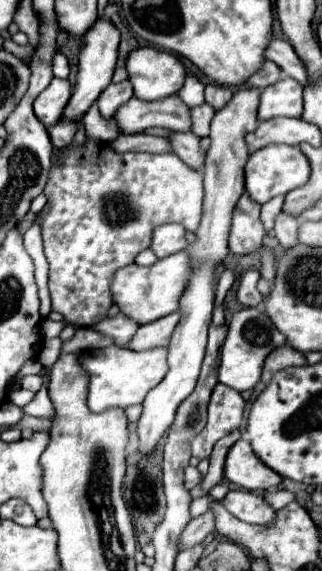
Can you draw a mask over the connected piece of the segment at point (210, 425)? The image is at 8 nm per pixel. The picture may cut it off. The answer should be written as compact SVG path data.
M217 383L209 403L207 427L193 439L193 445L191 445L193 455L199 459L209 457L213 445L221 437L239 429L243 421L243 409L245 409L245 401L241 393L223 383Z

